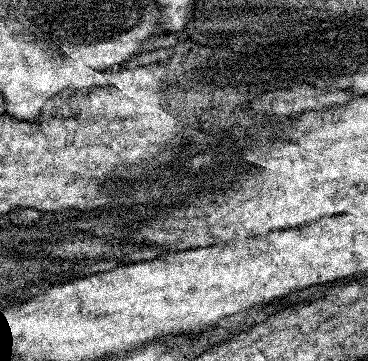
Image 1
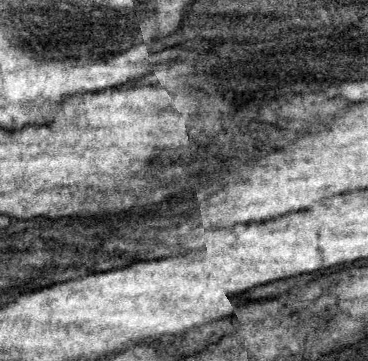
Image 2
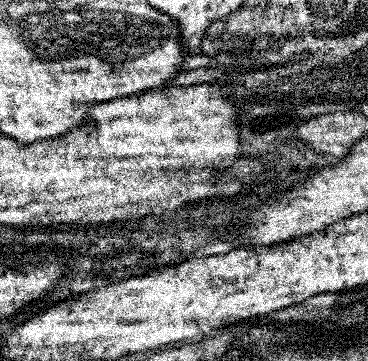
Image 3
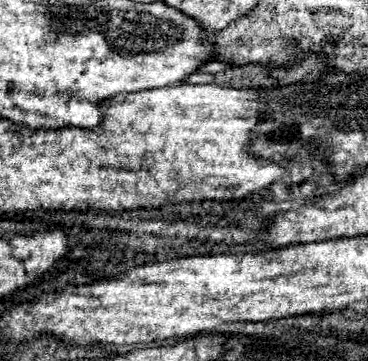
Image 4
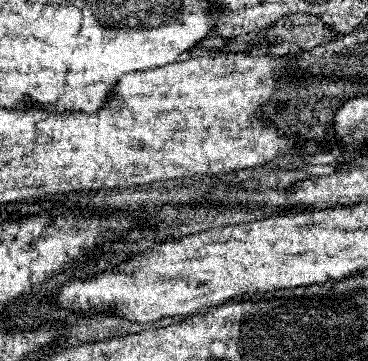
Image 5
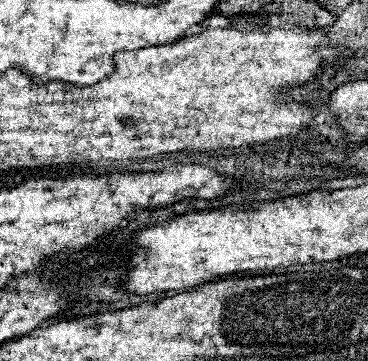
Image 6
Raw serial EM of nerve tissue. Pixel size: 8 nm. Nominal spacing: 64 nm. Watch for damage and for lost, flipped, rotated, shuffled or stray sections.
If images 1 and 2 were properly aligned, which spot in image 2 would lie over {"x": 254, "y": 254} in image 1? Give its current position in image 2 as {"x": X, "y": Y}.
{"x": 219, "y": 248}

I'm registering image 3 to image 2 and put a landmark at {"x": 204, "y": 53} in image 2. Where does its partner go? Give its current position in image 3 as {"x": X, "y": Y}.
{"x": 220, "y": 77}

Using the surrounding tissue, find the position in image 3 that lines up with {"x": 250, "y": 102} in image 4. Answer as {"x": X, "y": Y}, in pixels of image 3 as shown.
{"x": 251, "y": 91}

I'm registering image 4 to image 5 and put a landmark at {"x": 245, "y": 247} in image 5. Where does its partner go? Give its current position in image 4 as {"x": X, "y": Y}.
{"x": 244, "y": 272}

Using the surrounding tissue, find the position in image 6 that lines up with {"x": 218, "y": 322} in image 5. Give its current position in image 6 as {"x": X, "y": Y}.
{"x": 200, "y": 302}

